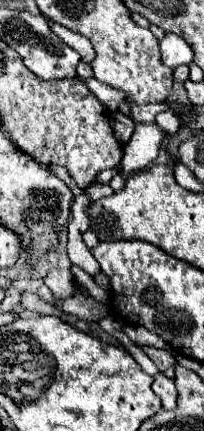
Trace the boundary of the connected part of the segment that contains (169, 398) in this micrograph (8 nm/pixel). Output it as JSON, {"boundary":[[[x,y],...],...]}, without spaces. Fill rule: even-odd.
{"boundary":[[[163,373],[155,375],[153,381],[153,391],[161,397],[161,403],[165,409],[175,409],[175,399],[177,399],[177,391],[175,391],[175,383],[173,379],[167,379]]]}

